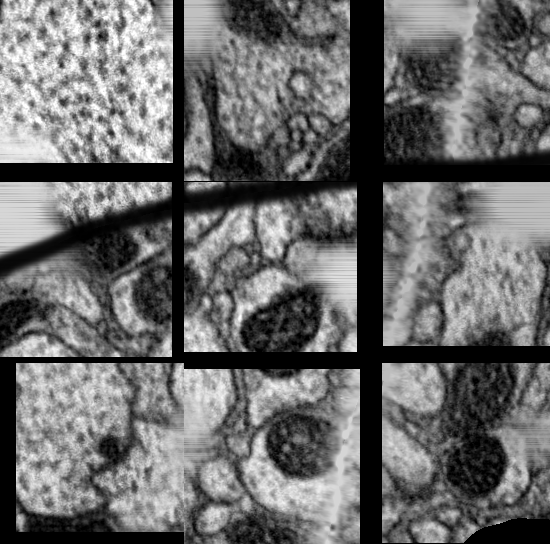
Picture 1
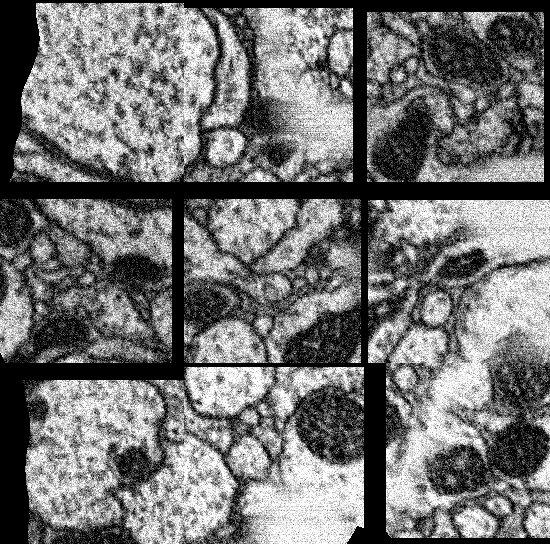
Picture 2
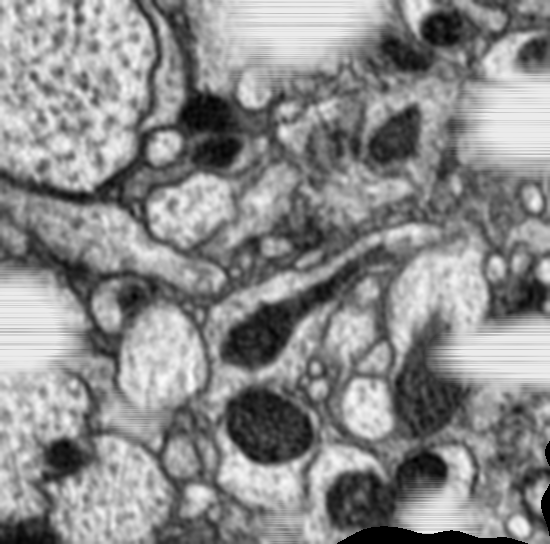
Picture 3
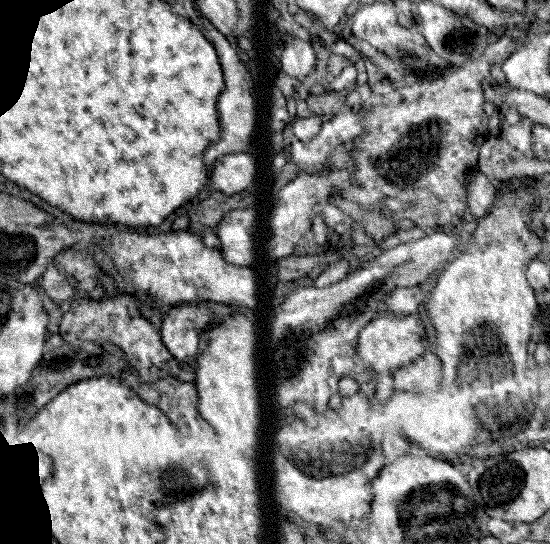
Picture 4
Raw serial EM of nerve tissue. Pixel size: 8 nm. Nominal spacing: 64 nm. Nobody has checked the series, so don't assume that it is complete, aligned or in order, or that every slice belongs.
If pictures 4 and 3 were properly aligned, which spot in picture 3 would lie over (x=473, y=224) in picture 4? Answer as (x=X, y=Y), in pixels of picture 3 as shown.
(x=444, y=215)

